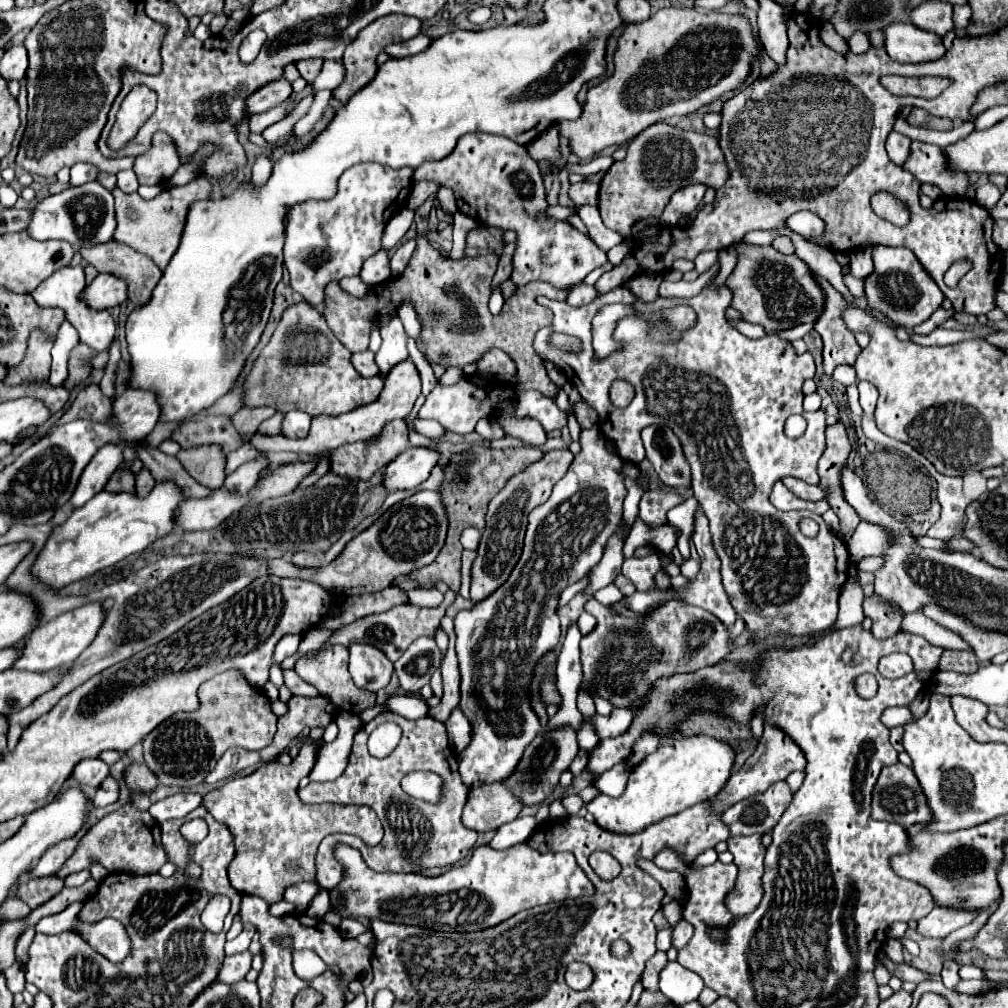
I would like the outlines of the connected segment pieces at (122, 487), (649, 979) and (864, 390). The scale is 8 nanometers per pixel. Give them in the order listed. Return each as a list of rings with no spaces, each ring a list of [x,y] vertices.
[[[118,467],[116,473],[110,477],[108,491],[134,491],[134,473],[130,471],[130,467]]]
[[[657,951],[647,962],[642,973],[643,984],[654,984],[654,991],[659,991],[658,980],[661,970],[667,965],[666,952]]]
[[[858,381],[858,391],[860,391],[860,405],[862,405],[864,413],[866,415],[874,413],[876,399],[878,399],[876,387],[872,387],[872,383],[868,383],[868,381]]]

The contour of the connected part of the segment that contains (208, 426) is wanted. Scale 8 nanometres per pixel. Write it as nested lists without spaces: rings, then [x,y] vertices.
[[[208,415],[200,421],[190,421],[182,425],[172,435],[172,439],[178,441],[182,447],[198,447],[198,445],[216,443],[224,449],[224,453],[230,453],[242,445],[240,435],[230,423],[230,417],[218,417],[218,415]]]

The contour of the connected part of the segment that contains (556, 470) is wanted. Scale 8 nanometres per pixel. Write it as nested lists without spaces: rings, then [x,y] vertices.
[[[568,449],[544,453],[544,457],[540,461],[532,463],[526,471],[514,475],[506,483],[506,487],[490,501],[488,515],[486,515],[486,529],[482,535],[482,545],[478,549],[478,557],[472,567],[472,589],[470,591],[472,591],[474,603],[480,603],[480,599],[486,599],[488,595],[492,595],[492,591],[496,591],[496,587],[506,583],[506,579],[512,573],[512,567],[516,567],[516,563],[520,559],[520,551],[524,547],[528,513],[536,505],[540,505],[548,499],[548,495],[552,493],[552,487],[568,471],[568,465],[572,463],[572,459],[574,459],[574,455]]]

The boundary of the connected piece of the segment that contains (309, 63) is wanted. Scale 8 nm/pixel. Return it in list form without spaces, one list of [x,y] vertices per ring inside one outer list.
[[[306,59],[306,61],[300,61],[300,63],[296,63],[296,69],[300,71],[300,77],[310,83],[310,81],[314,81],[316,75],[320,73],[320,69],[322,69],[322,59]]]

